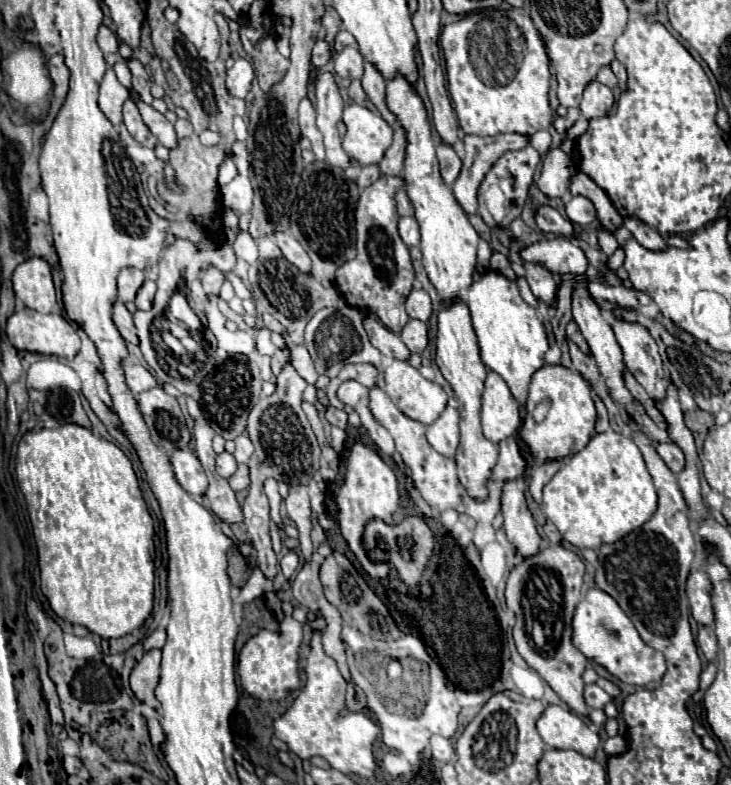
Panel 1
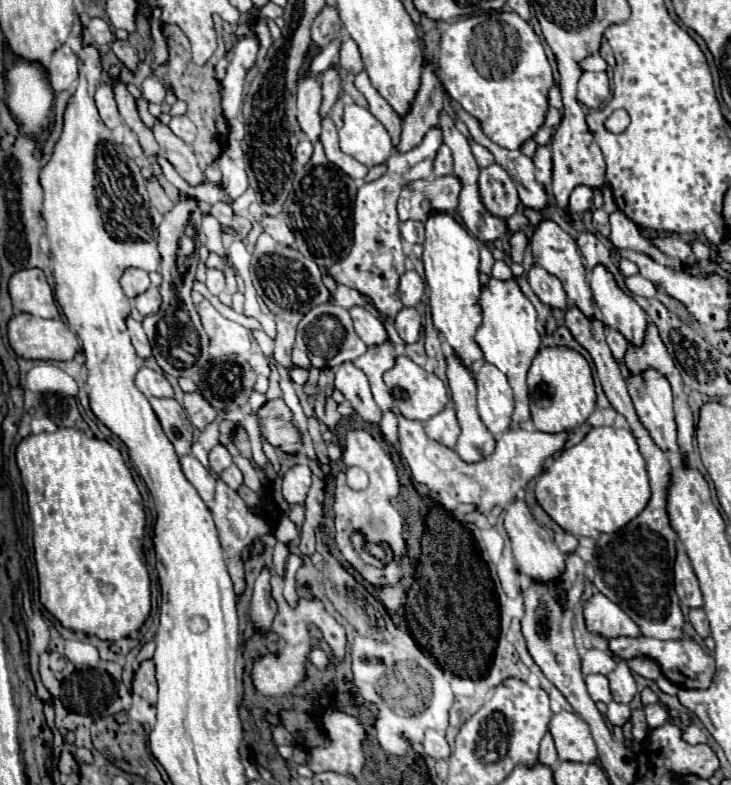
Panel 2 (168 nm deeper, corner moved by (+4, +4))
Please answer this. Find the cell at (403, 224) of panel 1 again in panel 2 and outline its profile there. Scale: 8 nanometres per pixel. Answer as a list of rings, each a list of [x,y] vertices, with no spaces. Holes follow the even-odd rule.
[[[403,221],[401,223],[401,235],[409,243],[423,243],[425,241],[425,229],[421,221]]]

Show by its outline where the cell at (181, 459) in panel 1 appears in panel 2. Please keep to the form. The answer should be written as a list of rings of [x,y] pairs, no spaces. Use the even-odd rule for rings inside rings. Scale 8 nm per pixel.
[[[181,455],[179,457],[183,475],[187,477],[187,481],[197,489],[199,497],[209,503],[213,501],[213,489],[215,489],[215,479],[211,477],[211,473],[193,457],[193,455]]]

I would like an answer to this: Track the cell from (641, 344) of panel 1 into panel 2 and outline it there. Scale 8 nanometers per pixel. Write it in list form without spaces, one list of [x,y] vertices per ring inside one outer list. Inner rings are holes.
[[[601,265],[593,269],[591,289],[603,325],[619,331],[633,347],[641,347],[647,329],[645,311],[617,287],[613,275]]]

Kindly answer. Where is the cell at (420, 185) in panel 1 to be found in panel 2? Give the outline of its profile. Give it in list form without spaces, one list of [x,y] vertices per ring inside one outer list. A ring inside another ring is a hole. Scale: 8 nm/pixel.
[[[433,211],[425,225],[425,243],[423,243],[423,265],[425,279],[429,287],[429,303],[435,327],[445,335],[453,351],[463,359],[467,367],[473,361],[481,359],[483,353],[473,341],[473,333],[481,323],[481,309],[477,309],[477,293],[481,291],[479,283],[479,241],[461,227],[449,213]]]

